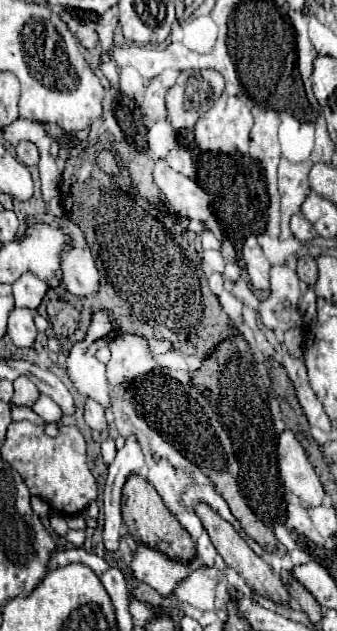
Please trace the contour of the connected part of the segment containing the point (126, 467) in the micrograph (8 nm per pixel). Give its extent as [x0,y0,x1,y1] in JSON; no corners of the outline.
[103,437,145,551]

